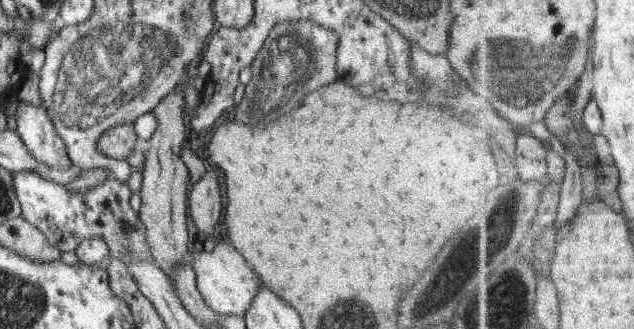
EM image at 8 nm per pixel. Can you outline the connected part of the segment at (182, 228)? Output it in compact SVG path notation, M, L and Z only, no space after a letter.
M195 63L178 82L178 86L160 100L158 106L152 108L152 112L158 119L158 126L154 130L149 142L150 148L146 153L144 169L142 170L142 186L140 191L141 207L139 209L140 222L146 226L146 244L152 252L154 264L170 276L188 261L188 227L186 227L186 201L187 192L190 189L188 166L184 160L180 160L180 151L185 146L186 136L191 136L188 129L186 114L185 90L189 86L202 90L205 78L196 71Z

